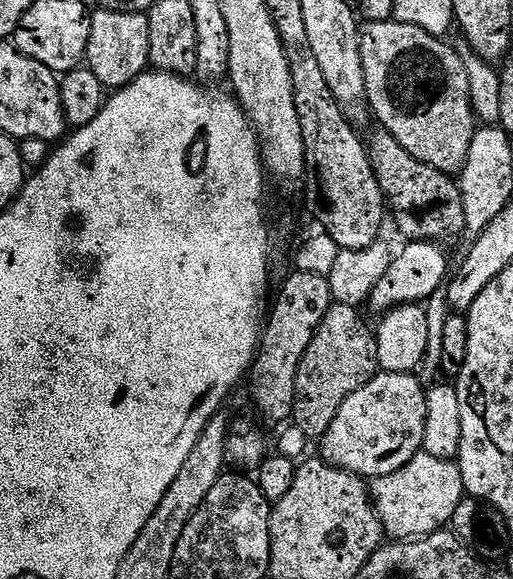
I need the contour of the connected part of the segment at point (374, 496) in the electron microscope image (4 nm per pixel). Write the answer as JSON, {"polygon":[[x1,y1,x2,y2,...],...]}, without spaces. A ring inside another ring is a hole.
{"polygon":[[421,450,405,466,393,474,374,477,370,481,371,503,383,523,383,531,392,541,417,540,446,529,453,518,453,510,465,499,463,479,458,463,434,457]]}

